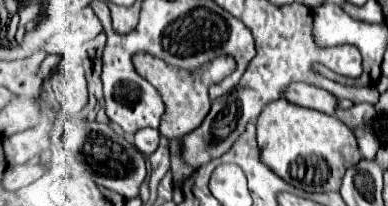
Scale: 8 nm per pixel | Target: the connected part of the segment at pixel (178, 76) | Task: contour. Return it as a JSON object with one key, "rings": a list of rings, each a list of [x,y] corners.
{"rings":[[[137,52],[132,61],[138,74],[145,80],[149,80],[149,84],[153,84],[163,98],[165,112],[161,116],[159,131],[167,139],[181,138],[203,122],[203,118],[207,116],[207,112],[211,108],[209,86],[225,80],[237,68],[233,56],[217,56],[215,60],[203,64],[197,70],[183,70],[183,68],[177,68],[173,64],[163,62],[161,58],[155,58],[155,56],[143,54],[143,52]]]}

